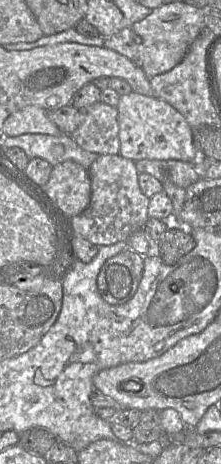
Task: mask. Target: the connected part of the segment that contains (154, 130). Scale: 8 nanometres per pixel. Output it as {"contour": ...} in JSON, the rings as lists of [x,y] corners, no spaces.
{"contour":[[[130,92],[121,95],[117,105],[119,124],[119,154],[132,161],[178,160],[187,163],[199,158],[194,145],[193,129],[185,118],[167,102],[152,96]]]}

